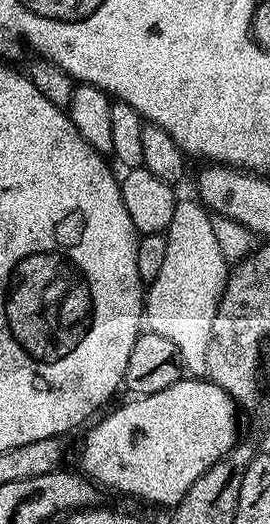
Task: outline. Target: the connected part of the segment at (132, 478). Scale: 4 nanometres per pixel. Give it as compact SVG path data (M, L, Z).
M180 379L172 383L172 387L164 387L164 391L135 396L130 399L134 401L112 410L103 421L95 420L85 430L86 438L82 441L82 454L78 461L82 464L81 472L95 486L103 490L111 489L114 493L123 493L126 497L135 497L138 501L147 501L150 505L173 507L181 503L192 483L200 480L215 463L239 444L240 409L234 404L228 391L209 379L186 380Z

